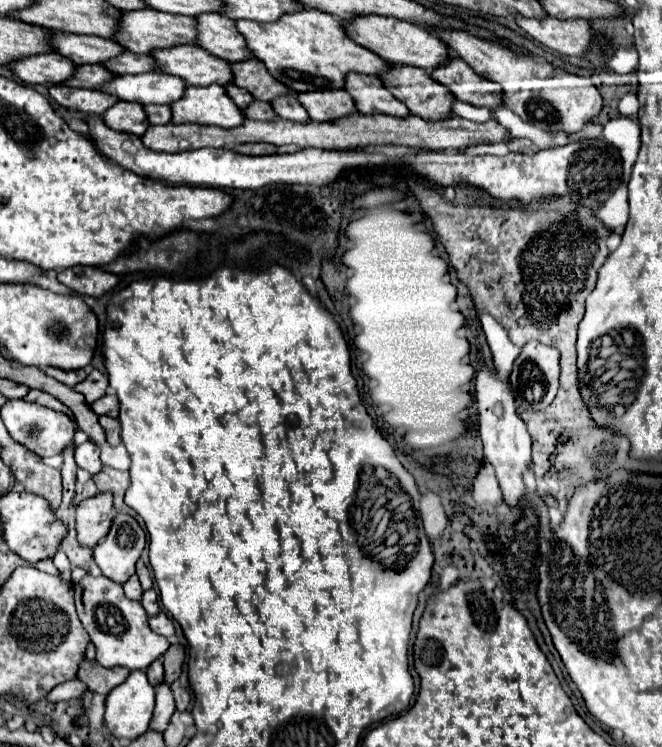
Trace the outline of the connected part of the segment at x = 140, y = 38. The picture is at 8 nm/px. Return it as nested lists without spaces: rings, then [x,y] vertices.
[[[152,8],[124,10],[124,16],[120,20],[120,36],[116,36],[114,42],[136,54],[150,54],[152,48],[196,44],[196,20],[190,16],[168,16],[166,12],[156,12]]]

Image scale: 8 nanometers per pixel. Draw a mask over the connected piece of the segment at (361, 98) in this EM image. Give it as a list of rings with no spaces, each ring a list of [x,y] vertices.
[[[350,72],[344,80],[344,90],[352,96],[356,110],[360,114],[392,114],[392,116],[408,116],[408,108],[394,98],[388,88],[384,88],[382,80],[378,76],[370,74],[356,74]]]

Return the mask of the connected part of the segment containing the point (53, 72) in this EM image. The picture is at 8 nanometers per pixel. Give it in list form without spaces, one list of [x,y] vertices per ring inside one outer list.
[[[44,54],[44,56],[30,56],[28,60],[16,60],[12,64],[12,74],[18,76],[24,84],[60,84],[62,80],[68,80],[74,72],[74,64],[56,54]]]

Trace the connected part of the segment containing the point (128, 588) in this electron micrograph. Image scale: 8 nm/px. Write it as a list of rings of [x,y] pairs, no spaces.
[[[136,574],[128,578],[128,582],[124,584],[124,592],[126,592],[126,596],[128,596],[130,600],[140,600],[140,596],[142,596],[144,590],[142,590],[142,586],[140,586]]]

